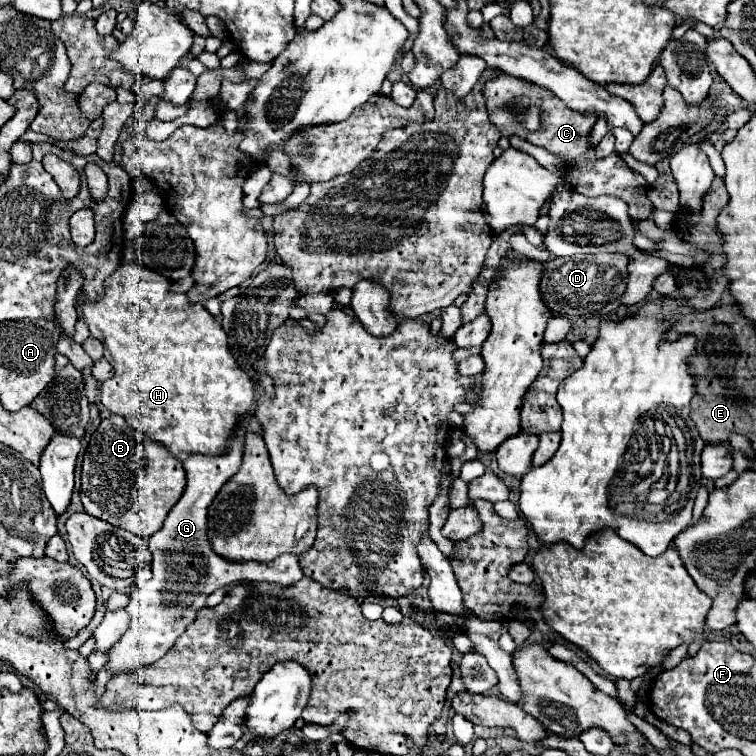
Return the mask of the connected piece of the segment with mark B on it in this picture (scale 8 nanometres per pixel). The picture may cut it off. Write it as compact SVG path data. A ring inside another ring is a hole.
M122 415L102 419L98 429L92 433L82 461L80 499L84 503L84 511L148 539L160 529L164 517L172 505L176 505L182 491L182 463L168 453L164 445L134 429Z

